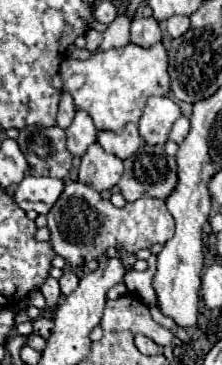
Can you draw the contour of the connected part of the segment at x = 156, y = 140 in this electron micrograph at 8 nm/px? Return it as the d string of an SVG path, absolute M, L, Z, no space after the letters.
M167 96L149 98L143 110L143 116L139 120L141 138L147 144L165 144L169 140L171 126L179 116L181 116L181 110L171 98Z

